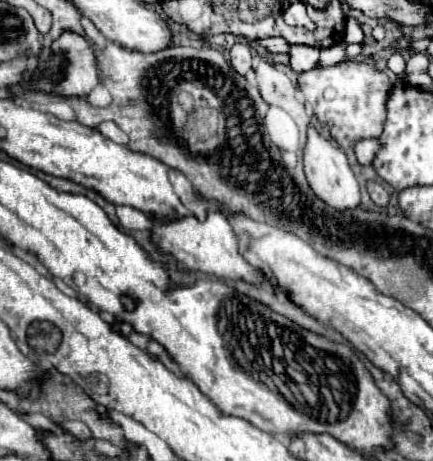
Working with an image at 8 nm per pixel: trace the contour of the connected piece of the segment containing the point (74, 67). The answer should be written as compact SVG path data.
M66 31L58 41L54 41L52 49L56 53L64 53L68 67L66 75L60 83L52 81L30 81L26 83L28 89L42 89L42 91L54 91L60 95L70 97L86 97L98 83L98 69L96 69L96 57L90 45L82 35Z

